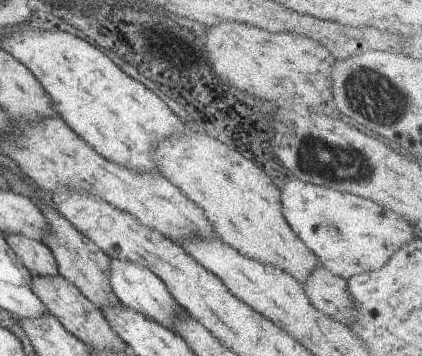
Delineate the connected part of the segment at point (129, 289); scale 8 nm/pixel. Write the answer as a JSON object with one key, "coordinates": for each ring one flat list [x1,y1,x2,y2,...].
{"coordinates":[[113,258,110,261,110,285,116,297,127,308,131,308,145,315,148,319,159,322,161,326,178,333,176,325,185,319,183,307,179,306,177,301,171,296,163,281,147,267,141,266,136,262]]}

